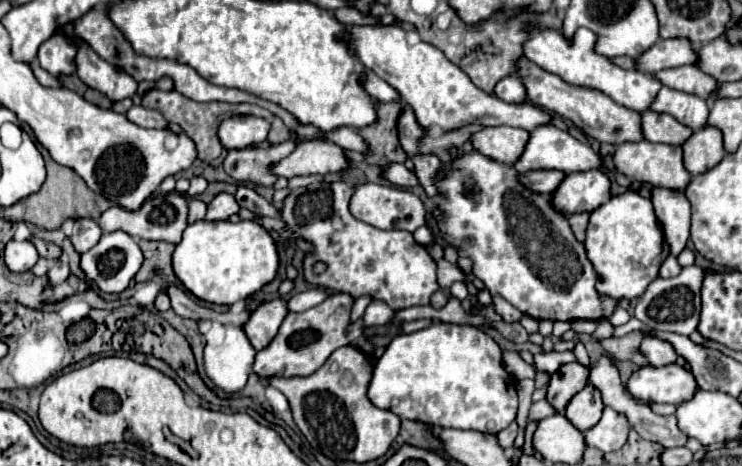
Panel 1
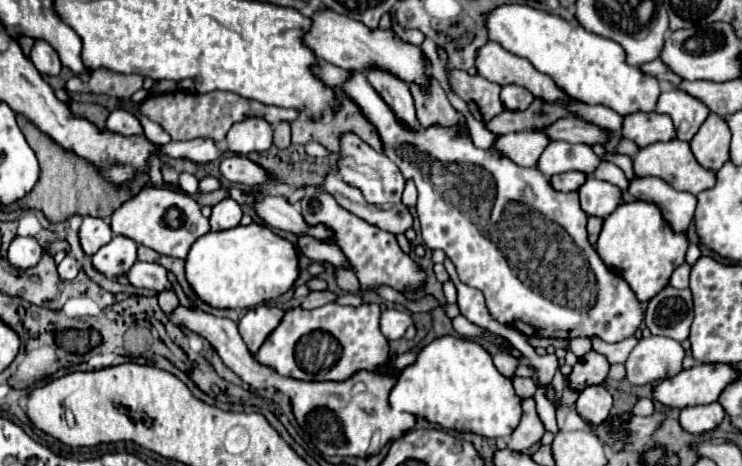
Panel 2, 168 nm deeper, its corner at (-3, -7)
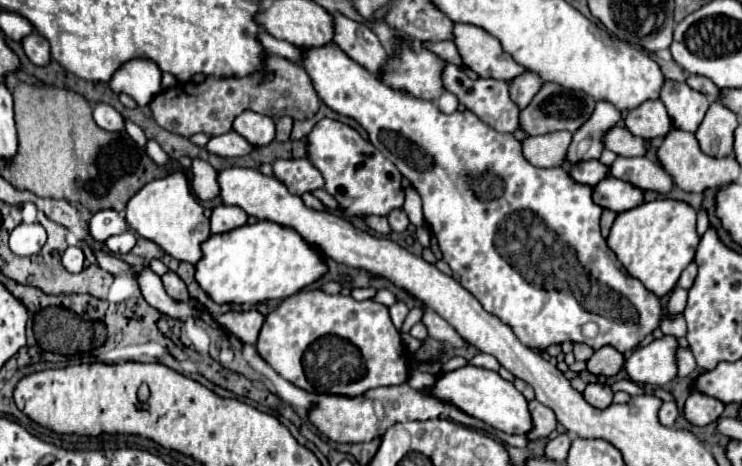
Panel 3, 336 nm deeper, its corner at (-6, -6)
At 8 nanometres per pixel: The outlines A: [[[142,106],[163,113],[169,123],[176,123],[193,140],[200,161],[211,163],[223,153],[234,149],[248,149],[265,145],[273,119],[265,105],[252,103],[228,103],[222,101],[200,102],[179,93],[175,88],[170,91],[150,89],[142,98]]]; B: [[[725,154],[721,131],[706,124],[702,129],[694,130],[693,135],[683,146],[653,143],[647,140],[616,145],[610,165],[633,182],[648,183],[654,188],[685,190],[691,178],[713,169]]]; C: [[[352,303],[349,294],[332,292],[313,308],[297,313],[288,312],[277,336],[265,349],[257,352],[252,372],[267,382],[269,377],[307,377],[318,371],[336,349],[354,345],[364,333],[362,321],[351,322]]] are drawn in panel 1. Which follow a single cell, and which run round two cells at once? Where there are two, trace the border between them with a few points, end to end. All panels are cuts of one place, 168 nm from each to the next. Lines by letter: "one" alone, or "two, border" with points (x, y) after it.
A: two, border (269, 121), (249, 114), (225, 118), (216, 131), (216, 136), (225, 151)
B: two, border (682, 146), (682, 164), (691, 177)
C: one

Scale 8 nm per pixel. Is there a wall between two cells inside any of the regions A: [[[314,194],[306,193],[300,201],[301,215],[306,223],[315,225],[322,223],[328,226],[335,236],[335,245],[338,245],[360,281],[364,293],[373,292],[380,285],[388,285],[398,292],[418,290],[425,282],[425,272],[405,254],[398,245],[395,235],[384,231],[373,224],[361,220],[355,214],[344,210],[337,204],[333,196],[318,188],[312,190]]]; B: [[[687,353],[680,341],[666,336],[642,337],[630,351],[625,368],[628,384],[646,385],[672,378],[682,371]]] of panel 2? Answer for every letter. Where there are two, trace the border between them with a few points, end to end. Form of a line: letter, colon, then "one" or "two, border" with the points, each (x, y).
A: one
B: one

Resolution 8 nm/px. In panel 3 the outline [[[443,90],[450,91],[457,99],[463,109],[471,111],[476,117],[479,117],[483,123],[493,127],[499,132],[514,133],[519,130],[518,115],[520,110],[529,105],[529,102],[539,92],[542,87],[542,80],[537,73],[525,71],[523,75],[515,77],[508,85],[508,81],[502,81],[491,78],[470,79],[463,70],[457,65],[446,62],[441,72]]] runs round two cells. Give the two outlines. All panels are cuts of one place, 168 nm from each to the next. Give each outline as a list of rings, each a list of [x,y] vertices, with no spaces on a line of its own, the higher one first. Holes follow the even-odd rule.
[[[446,62],[441,72],[443,90],[450,91],[457,99],[463,109],[471,111],[479,117],[483,123],[493,127],[499,132],[514,133],[519,130],[519,107],[515,106],[509,95],[508,81],[491,78],[470,79],[457,65]]]
[[[527,70],[523,75],[519,75],[519,77],[515,77],[511,81],[509,95],[515,106],[522,110],[529,105],[529,102],[531,102],[541,87],[542,80],[539,75]]]

